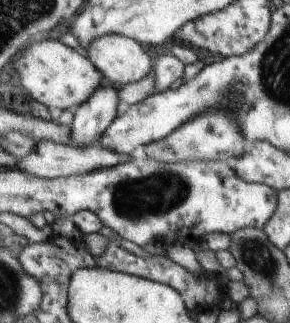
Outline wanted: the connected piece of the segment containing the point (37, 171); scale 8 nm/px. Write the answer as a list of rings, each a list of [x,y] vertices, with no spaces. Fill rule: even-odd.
[[[42,140],[38,141],[35,150],[31,154],[27,154],[23,158],[17,158],[17,168],[21,172],[44,179],[69,178],[69,176],[91,174],[93,170],[99,170],[99,168],[111,168],[111,166],[121,164],[124,160],[124,156],[113,153],[97,144],[93,144],[93,146],[77,146],[77,144],[73,143],[63,146],[56,142]]]

